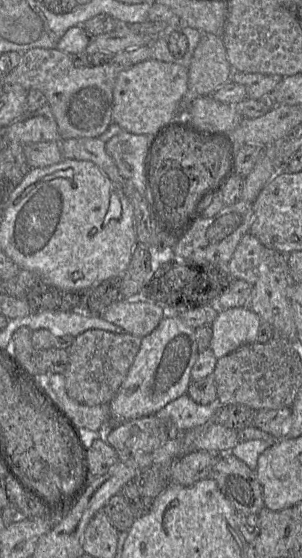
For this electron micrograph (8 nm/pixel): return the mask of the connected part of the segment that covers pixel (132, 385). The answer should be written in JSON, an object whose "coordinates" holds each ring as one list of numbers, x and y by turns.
{"coordinates":[[167,312,167,315,161,320,159,325,149,335,147,335,141,339,140,349,139,349,137,355,135,356,135,359,127,373,125,380,123,381,122,385,120,386,119,390,117,391,117,393,115,394,113,399,109,402,111,419,110,419,110,425,106,428,106,430,109,429,111,426,118,424,118,423,145,417,148,415,153,415,157,411,162,409,165,405,167,405,169,402,177,399,178,397,180,397,184,394,187,394,187,389,191,382,191,370,197,360,197,357,198,357,198,347,197,347,196,339,195,339,195,329,183,324,176,315,168,314,168,312]]}

